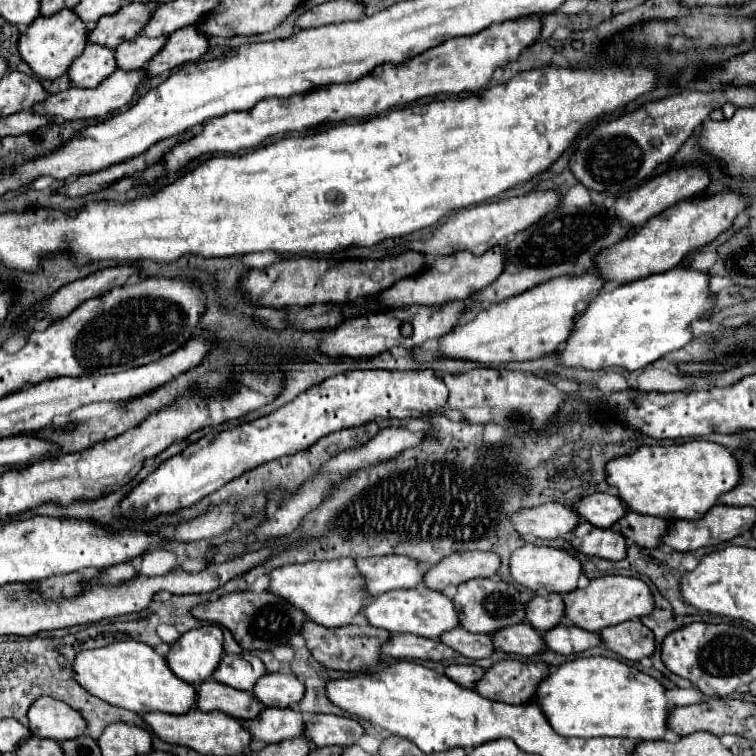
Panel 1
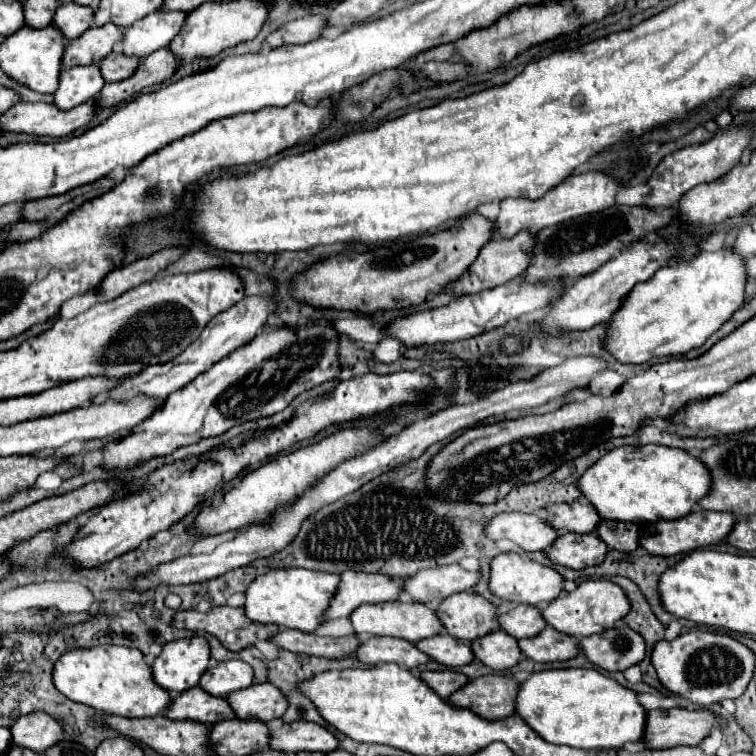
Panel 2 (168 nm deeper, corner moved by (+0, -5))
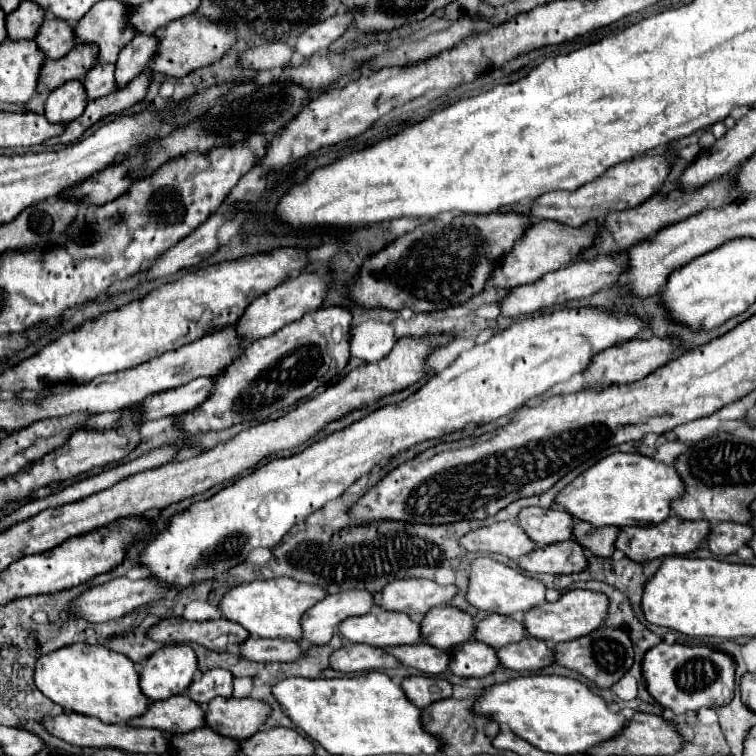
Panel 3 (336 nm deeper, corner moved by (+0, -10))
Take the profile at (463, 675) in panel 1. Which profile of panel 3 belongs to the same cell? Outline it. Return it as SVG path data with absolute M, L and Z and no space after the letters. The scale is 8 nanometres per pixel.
M427 675L419 677L405 677L401 681L401 689L407 695L407 699L417 705L419 709L425 709L433 701L451 697L451 683L445 679L435 679Z

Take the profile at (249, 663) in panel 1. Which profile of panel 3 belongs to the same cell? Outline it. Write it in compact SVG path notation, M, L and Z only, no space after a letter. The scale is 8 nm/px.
M211 669L205 671L197 681L189 685L189 699L197 705L207 705L213 697L231 697L233 693L233 675L227 669Z

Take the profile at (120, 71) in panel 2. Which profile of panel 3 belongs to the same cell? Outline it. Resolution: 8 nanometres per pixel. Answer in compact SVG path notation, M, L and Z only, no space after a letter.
M97 63L95 67L91 67L91 71L83 79L89 99L105 97L117 89L113 71L115 71L115 65L109 65L109 63Z

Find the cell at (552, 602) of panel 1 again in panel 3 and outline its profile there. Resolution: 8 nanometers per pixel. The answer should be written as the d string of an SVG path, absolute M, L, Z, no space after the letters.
M487 615L475 627L473 637L493 649L501 649L509 643L517 643L525 637L521 621L503 615Z

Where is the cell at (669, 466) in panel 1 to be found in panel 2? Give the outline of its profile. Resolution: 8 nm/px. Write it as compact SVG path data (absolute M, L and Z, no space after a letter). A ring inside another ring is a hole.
M621 446L607 452L579 480L581 492L605 520L649 524L657 520L677 520L711 492L711 474L701 458L669 446ZM657 518L657 520L633 520Z

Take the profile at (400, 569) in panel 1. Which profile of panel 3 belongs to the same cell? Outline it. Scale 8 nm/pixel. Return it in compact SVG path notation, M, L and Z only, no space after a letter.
M343 591L327 595L315 603L301 617L303 635L299 643L305 645L327 645L337 633L337 627L343 619L353 615L365 615L373 609L373 595L367 591Z

